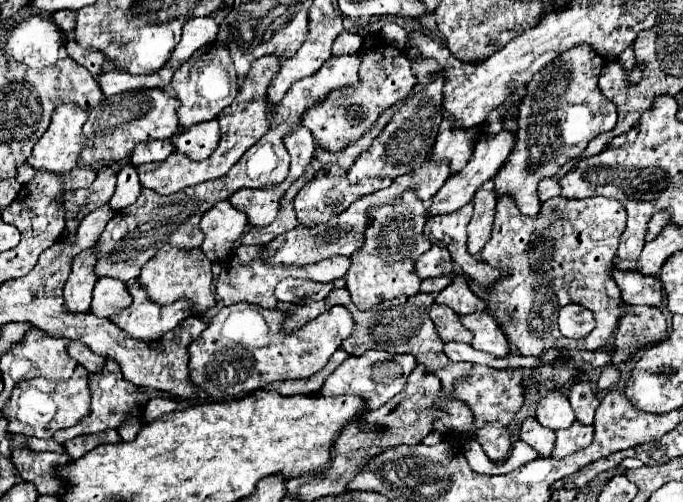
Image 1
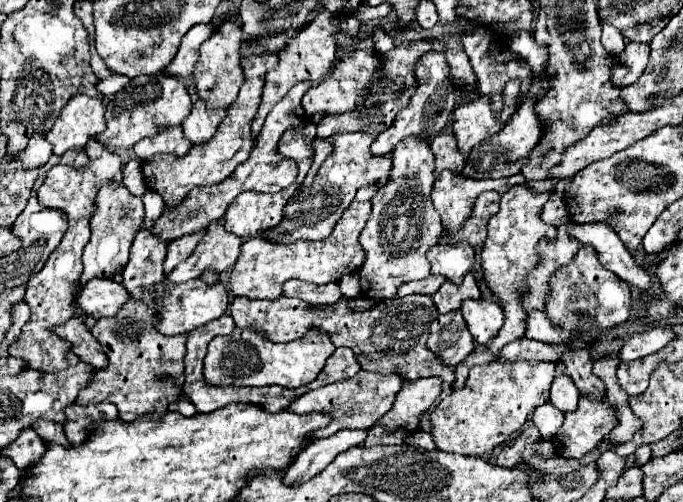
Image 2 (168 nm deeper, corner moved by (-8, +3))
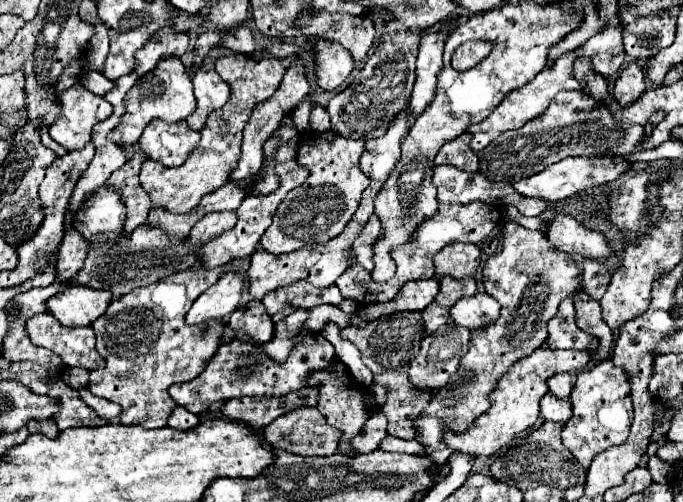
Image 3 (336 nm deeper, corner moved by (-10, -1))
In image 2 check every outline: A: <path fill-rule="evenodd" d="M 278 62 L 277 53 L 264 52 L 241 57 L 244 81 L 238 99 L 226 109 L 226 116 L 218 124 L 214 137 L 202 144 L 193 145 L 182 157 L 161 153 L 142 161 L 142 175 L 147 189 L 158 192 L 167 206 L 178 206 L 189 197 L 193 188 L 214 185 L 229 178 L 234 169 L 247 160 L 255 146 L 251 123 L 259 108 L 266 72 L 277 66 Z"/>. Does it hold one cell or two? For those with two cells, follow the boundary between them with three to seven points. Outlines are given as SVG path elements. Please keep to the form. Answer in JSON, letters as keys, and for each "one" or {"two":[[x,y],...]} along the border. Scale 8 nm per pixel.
{"A":"one"}

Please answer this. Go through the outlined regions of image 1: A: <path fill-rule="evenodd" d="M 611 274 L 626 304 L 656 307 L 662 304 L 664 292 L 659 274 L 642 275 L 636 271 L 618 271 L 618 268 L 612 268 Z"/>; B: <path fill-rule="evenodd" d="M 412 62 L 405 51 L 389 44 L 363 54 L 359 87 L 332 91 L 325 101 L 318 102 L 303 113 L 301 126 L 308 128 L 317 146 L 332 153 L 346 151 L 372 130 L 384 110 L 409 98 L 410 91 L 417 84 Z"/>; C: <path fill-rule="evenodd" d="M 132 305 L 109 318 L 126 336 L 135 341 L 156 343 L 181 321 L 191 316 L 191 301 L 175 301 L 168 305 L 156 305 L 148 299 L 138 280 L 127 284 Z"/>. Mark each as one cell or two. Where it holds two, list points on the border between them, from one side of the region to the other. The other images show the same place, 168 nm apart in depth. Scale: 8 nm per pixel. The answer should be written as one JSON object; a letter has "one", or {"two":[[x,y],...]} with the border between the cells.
{"A":"one","B":"one","C":"one"}

